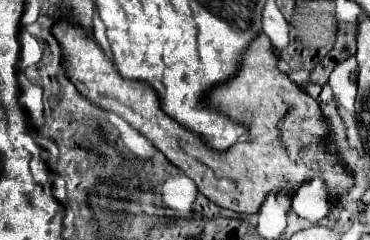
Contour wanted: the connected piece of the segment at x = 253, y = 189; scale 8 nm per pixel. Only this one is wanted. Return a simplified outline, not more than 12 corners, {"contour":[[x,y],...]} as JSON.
{"contour":[[58,22],[68,76],[122,116],[216,206],[354,184],[320,106],[278,70],[266,34],[210,104],[250,126],[220,154]]}

